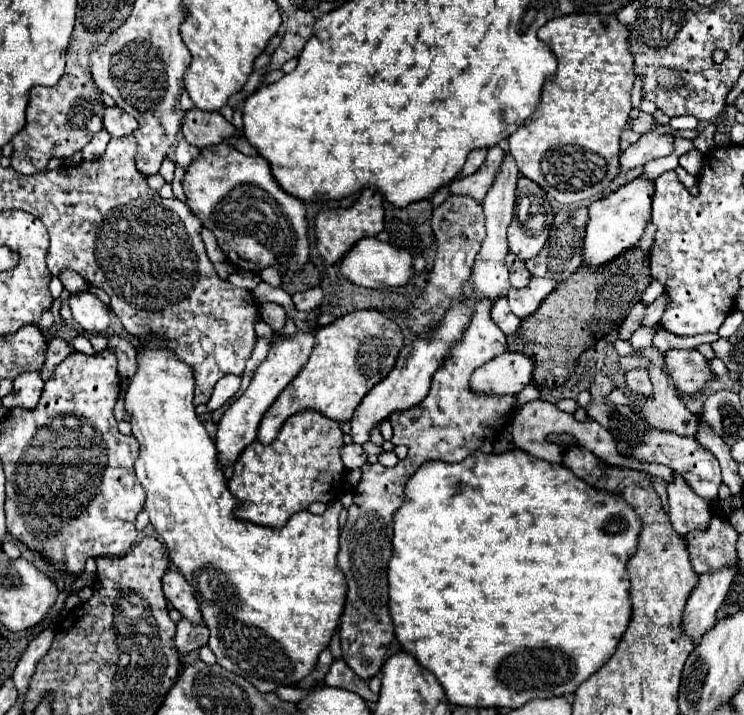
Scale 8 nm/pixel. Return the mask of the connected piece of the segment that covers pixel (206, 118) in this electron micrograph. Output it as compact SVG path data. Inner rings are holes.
M198 108L184 114L182 134L186 142L200 150L230 142L232 138L242 138L242 130L234 128L220 112L204 112Z

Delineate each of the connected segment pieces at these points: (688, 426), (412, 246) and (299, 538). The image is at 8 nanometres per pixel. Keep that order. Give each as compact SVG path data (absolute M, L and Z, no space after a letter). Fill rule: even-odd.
M654 346L646 348L644 354L650 354L650 358L654 358L654 366L648 370L654 384L654 396L642 402L642 414L652 428L696 438L700 430L700 418L684 406L682 398L674 390L674 384L664 370L664 354Z
M420 200L406 208L396 208L386 202L386 220L384 230L390 236L390 244L402 248L414 256L422 256L432 244L434 234L430 228L432 200Z
M150 336L148 344L140 346L138 374L129 382L124 396L132 434L140 442L136 476L146 492L144 508L150 516L150 524L164 540L174 566L194 588L202 620L210 630L208 646L216 654L216 662L238 676L250 678L262 692L272 692L278 686L296 686L314 670L318 654L328 646L340 622L346 598L346 582L336 564L340 538L338 514L342 504L340 500L330 502L320 516L308 510L296 512L282 528L264 528L236 518L234 506L238 506L238 502L228 490L216 444L198 420L192 404L192 370L180 362L174 352L166 350L160 340L158 336ZM234 644L240 648L238 656L234 656Z

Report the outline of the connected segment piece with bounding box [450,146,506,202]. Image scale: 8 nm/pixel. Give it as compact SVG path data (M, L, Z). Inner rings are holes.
M500 146L488 148L486 162L480 166L480 170L468 178L458 178L450 182L450 194L470 194L472 198L478 198L478 202L482 202L482 198L486 196L502 168L504 156L506 152Z

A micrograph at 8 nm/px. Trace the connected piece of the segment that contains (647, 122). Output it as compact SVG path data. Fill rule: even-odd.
M640 112L638 118L632 122L632 126L634 126L634 130L636 130L636 132L645 134L648 131L648 126L651 126L653 121L654 118L652 115ZM640 128L642 128L642 130L640 130Z

